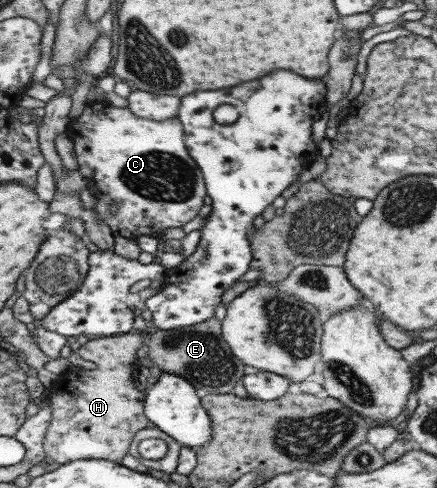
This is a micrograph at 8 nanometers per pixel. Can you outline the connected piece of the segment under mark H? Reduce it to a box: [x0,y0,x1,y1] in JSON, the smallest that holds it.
[42,331,154,466]

